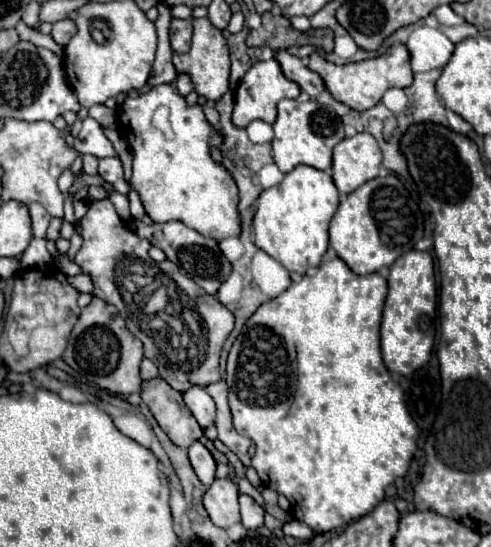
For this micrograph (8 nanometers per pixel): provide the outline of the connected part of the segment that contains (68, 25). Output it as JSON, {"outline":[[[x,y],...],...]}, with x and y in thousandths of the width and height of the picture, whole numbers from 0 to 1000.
{"outline":[[[149,35],[116,38],[116,42],[108,46],[108,57],[104,57],[108,71],[112,71],[120,82],[141,79],[141,71],[145,71],[153,60],[157,60],[157,46],[153,46],[153,38],[149,38]]]}

